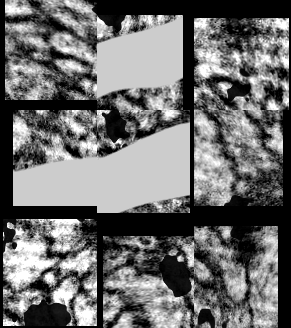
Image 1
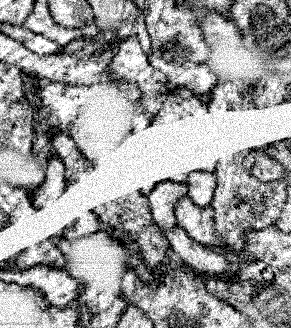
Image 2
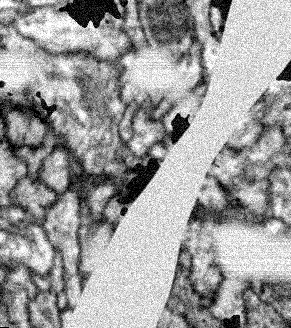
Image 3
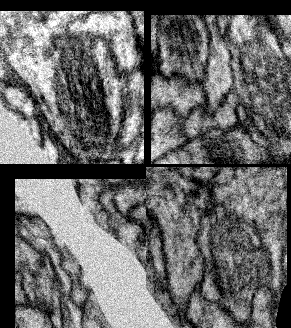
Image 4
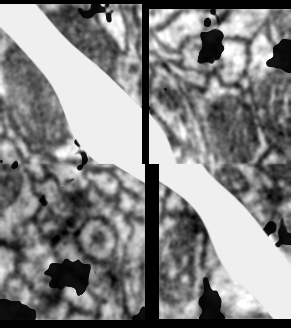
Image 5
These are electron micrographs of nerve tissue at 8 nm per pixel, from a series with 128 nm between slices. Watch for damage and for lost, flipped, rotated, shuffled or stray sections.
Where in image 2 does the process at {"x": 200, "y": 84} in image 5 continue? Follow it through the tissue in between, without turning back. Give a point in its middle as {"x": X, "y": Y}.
{"x": 168, "y": 193}

